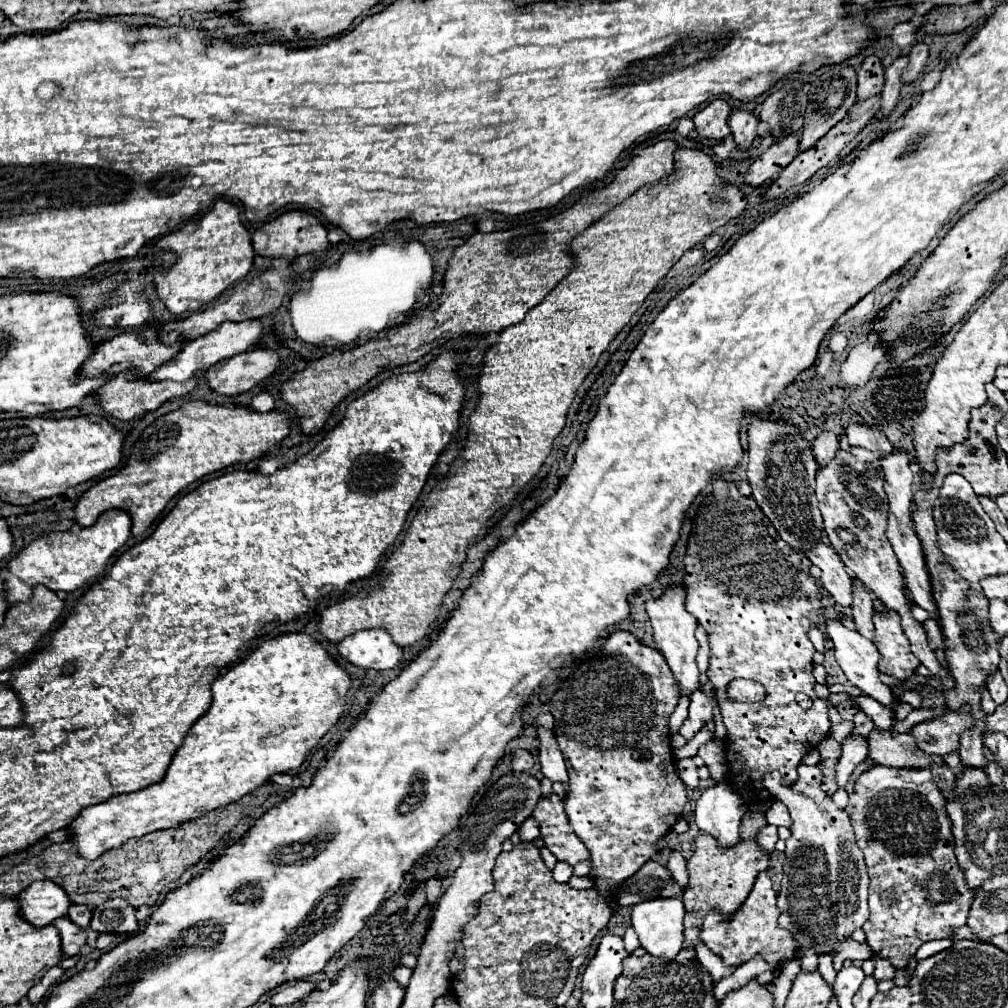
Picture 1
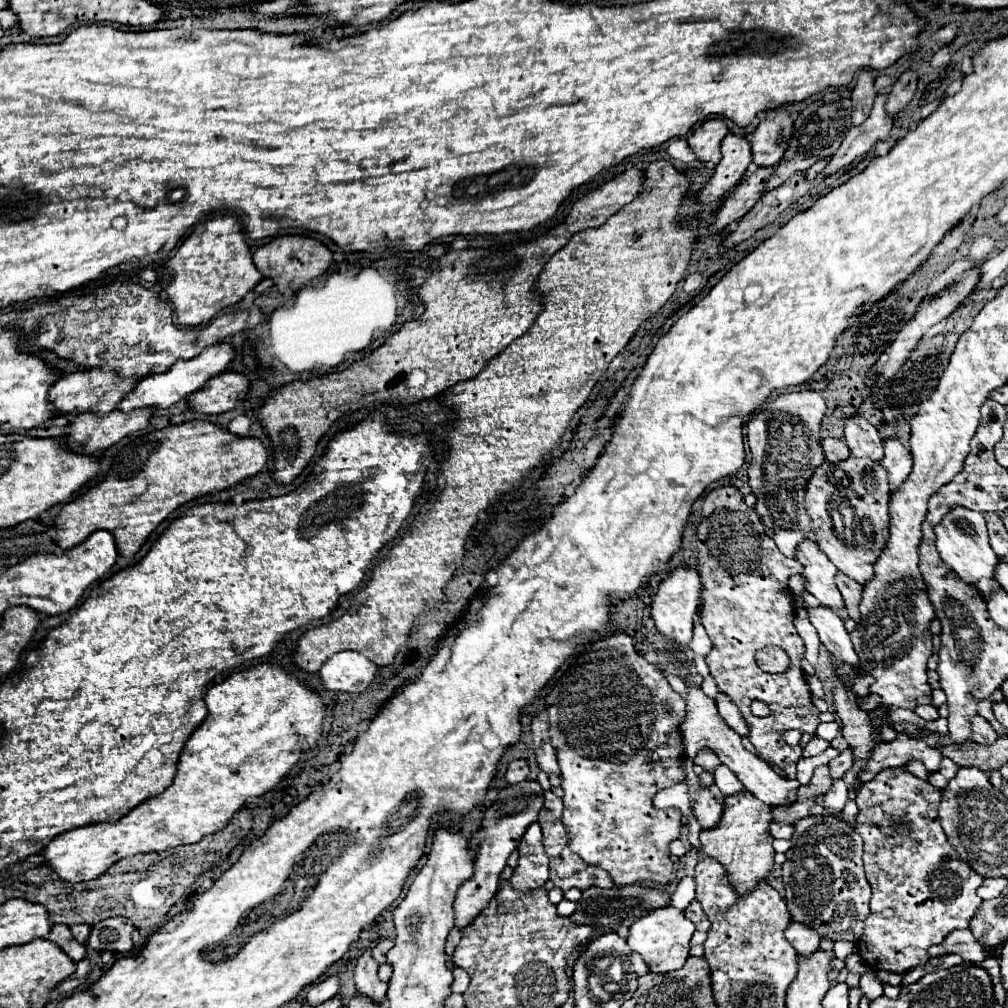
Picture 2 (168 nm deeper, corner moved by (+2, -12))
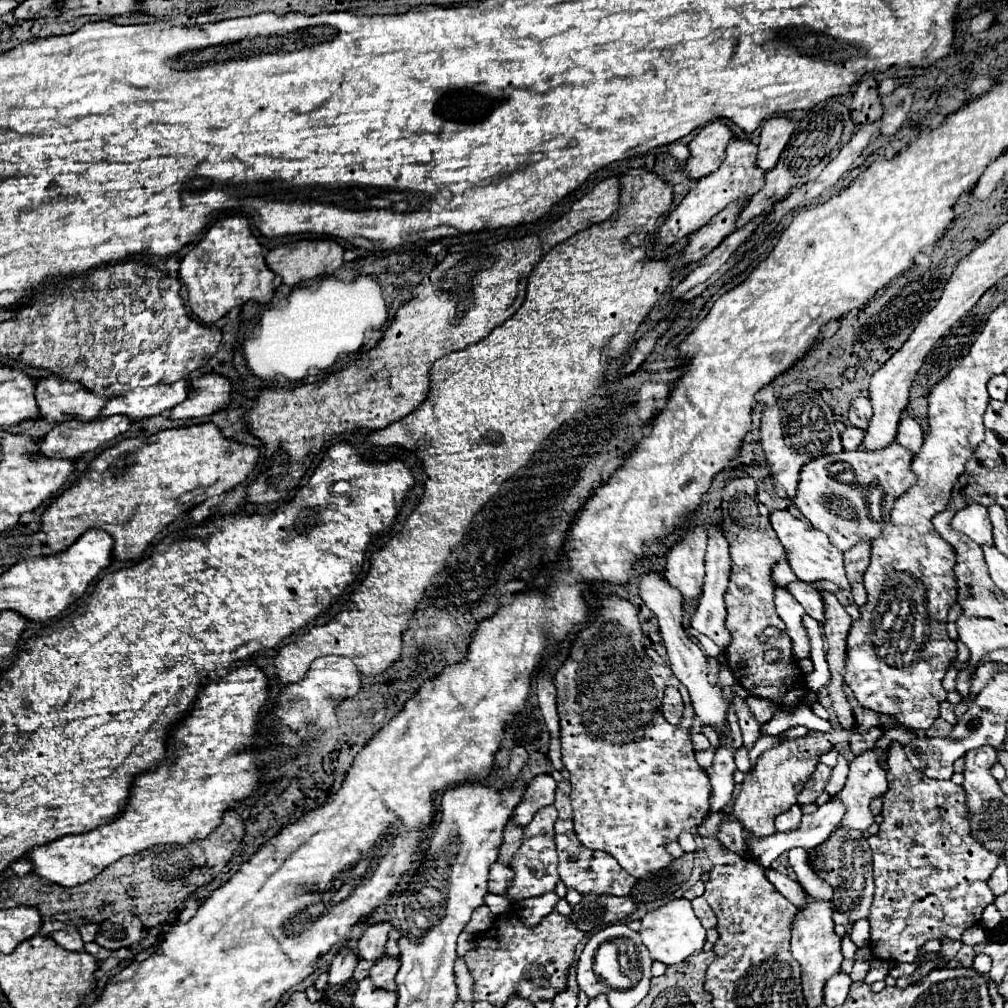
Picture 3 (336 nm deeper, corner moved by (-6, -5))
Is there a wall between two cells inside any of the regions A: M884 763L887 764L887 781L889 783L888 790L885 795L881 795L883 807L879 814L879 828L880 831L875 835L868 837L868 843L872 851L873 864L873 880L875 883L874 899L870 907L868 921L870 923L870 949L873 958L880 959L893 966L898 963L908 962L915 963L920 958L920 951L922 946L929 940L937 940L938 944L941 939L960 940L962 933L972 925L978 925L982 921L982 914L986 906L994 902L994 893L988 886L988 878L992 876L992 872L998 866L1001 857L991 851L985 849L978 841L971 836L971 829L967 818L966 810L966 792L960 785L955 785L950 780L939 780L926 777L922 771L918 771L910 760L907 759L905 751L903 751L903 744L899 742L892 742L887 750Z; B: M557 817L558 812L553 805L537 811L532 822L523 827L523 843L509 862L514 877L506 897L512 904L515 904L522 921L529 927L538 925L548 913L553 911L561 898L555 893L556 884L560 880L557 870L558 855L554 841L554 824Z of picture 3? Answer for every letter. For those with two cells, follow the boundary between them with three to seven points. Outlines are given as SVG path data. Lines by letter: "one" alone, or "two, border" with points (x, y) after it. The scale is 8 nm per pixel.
A: one
B: two, border (554, 891), (550, 890), (514, 903)

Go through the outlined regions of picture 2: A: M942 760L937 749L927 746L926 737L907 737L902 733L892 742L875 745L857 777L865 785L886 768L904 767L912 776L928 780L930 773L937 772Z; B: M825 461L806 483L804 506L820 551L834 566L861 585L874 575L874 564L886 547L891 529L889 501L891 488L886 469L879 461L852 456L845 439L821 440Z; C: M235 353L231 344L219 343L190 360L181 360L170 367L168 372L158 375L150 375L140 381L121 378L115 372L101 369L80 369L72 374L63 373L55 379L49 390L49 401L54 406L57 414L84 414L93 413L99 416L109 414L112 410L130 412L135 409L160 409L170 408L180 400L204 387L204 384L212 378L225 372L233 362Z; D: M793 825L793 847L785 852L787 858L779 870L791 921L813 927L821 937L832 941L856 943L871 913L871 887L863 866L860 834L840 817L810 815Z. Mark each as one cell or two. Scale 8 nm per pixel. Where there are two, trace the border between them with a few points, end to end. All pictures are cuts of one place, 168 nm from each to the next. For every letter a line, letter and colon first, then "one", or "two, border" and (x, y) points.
A: two, border (902, 766), (907, 761), (916, 758), (931, 772)
B: two, border (851, 455), (839, 461), (825, 460)
C: two, border (137, 381), (129, 392), (115, 404), (115, 409)
D: one

